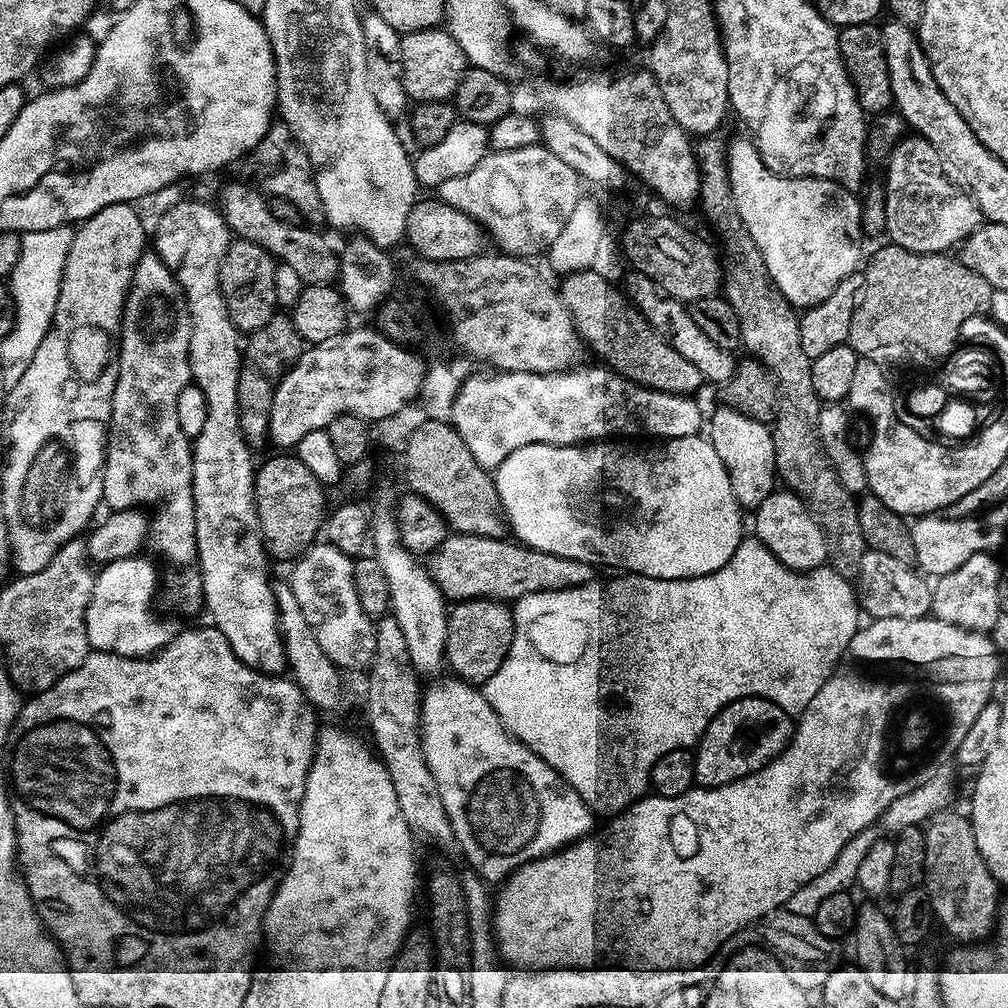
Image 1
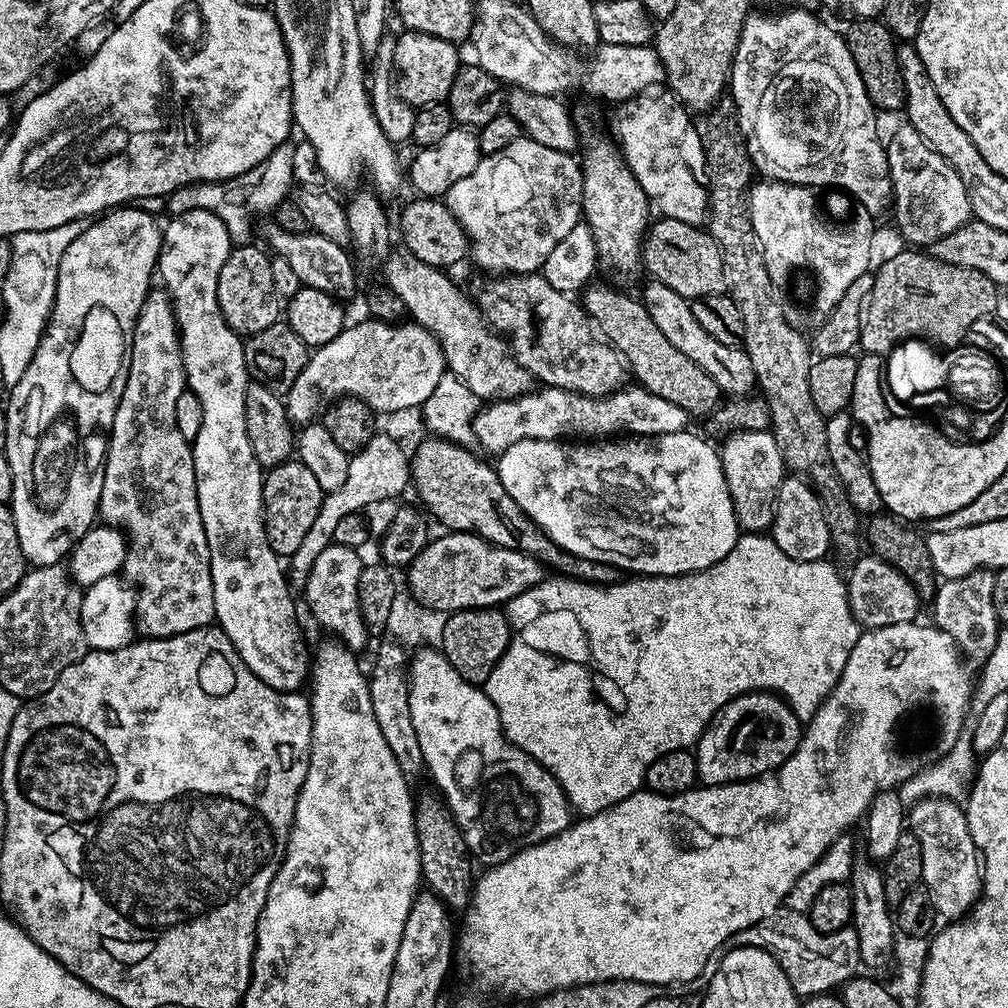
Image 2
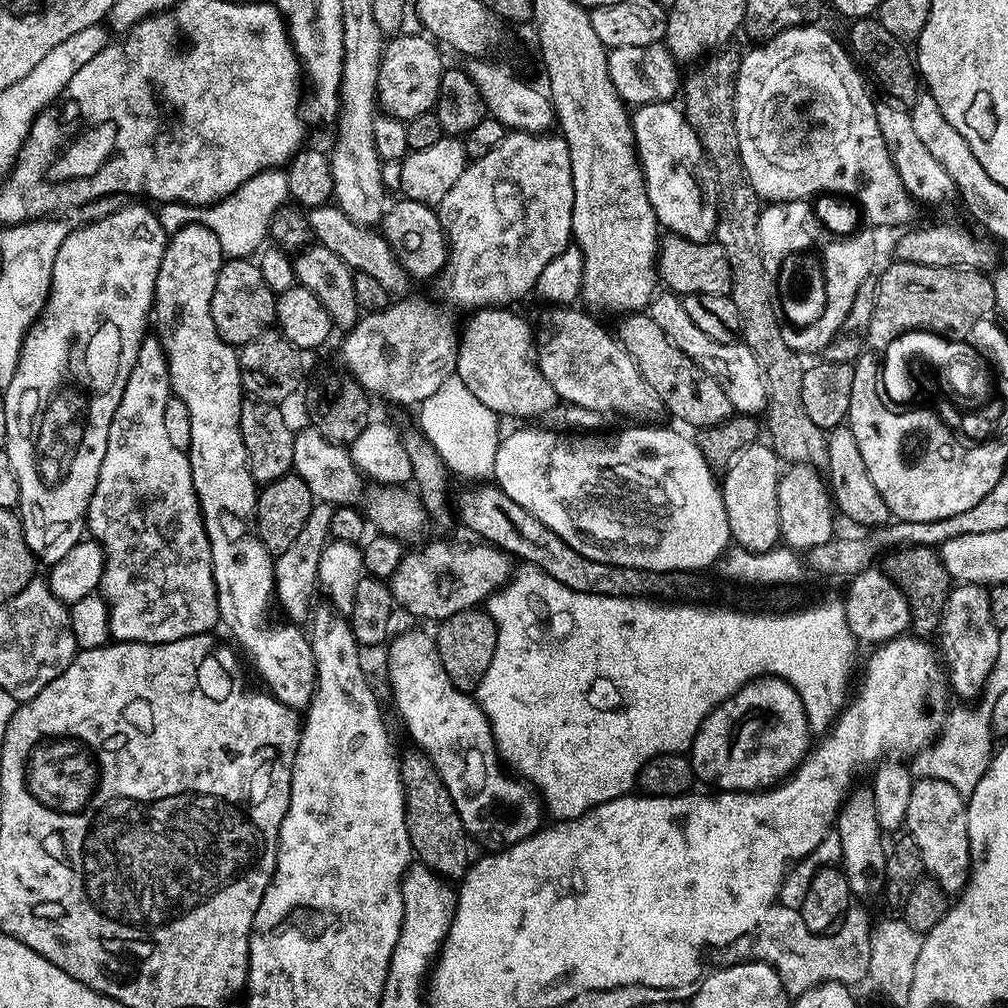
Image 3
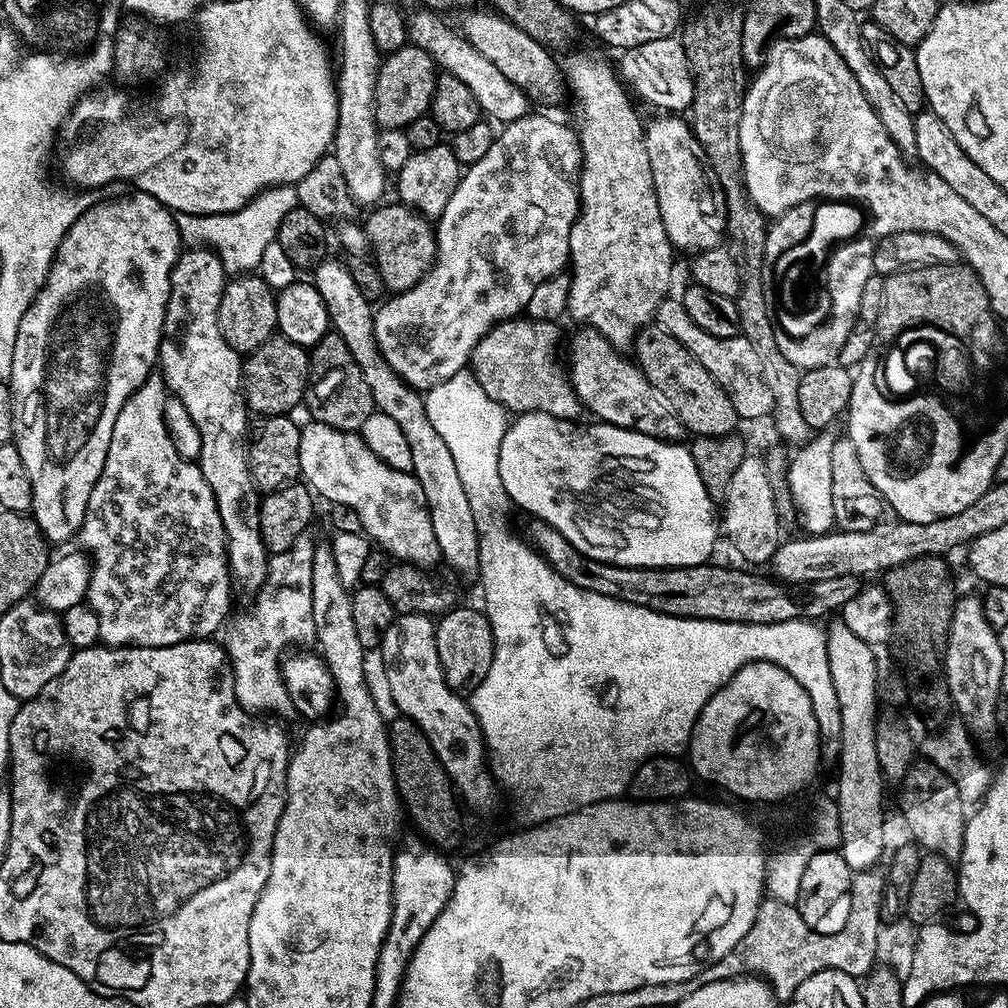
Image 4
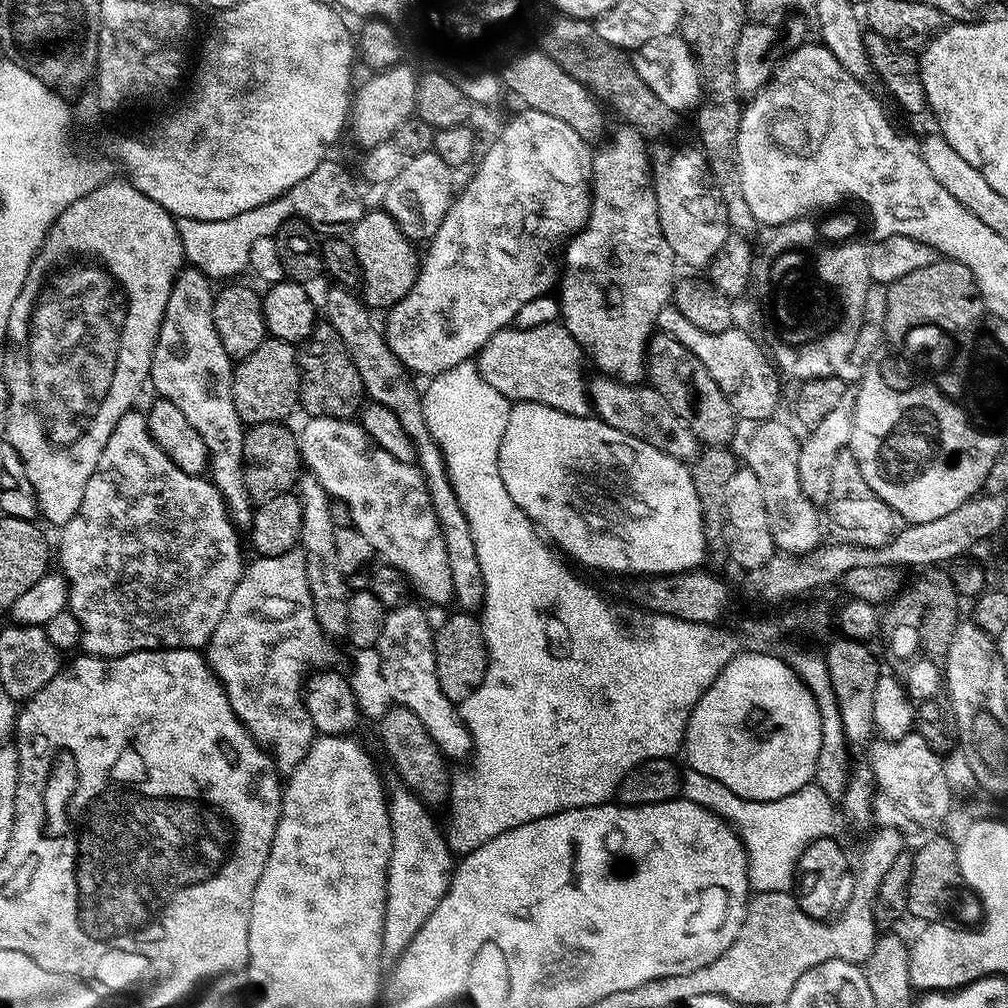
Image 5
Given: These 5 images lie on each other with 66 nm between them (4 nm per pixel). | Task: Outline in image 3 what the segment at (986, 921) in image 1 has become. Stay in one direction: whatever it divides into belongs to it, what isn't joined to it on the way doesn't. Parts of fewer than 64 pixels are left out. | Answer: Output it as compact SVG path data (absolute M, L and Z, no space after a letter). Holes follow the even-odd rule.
M936 780L936 810L930 808L928 820L910 820L910 822L932 822L932 826L942 826L946 824L944 836L934 836L934 834L922 834L922 836L911 836L918 838L918 854L923 871L940 887L946 894L959 894L963 892L965 884L968 883L968 874L974 863L972 851L968 845L968 809L965 797L954 790L946 782Z

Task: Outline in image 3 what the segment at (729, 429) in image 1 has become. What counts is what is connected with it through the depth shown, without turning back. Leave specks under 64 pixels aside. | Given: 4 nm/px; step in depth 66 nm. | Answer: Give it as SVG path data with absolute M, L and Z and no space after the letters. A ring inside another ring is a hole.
M747 442L735 452L723 475L721 492L733 543L752 553L772 551L780 540L777 500L779 457L767 443Z

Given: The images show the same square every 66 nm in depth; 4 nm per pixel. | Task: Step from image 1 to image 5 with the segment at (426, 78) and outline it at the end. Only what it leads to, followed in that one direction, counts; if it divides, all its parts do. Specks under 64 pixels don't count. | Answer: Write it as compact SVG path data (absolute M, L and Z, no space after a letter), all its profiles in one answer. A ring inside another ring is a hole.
M401 62L373 71L371 75L361 88L359 85L355 89L350 100L350 130L352 126L352 136L360 150L367 150L391 140L398 126L416 115L417 69L412 69L407 62Z

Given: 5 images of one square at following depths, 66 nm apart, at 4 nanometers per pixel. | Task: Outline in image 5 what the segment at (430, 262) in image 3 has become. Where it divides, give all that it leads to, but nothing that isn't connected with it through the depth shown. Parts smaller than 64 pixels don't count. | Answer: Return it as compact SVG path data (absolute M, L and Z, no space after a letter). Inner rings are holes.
M383 210L365 211L365 214L350 229L350 241L361 267L362 299L369 309L387 310L393 308L414 286L418 271L417 245L402 234L402 230Z

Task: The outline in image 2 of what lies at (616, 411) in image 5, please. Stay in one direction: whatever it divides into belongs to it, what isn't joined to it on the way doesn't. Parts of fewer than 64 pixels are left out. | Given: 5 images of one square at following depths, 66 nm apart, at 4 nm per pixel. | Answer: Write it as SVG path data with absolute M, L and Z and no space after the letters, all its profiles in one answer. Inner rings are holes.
M500 274L485 280L488 281L481 286L480 293L474 296L476 307L480 309L489 329L503 334L510 341L513 359L541 385L580 392L583 396L608 396L625 387L626 365L620 359L620 353L598 338L588 313L577 301L576 304L572 301L575 299L569 293L554 290L540 274Z

